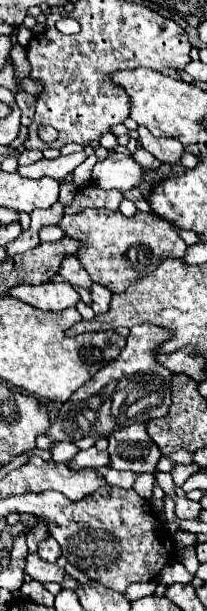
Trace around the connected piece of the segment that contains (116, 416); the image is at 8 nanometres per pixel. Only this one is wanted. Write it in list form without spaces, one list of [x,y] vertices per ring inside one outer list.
[[[153,324],[133,326],[125,348],[115,360],[101,368],[91,380],[87,380],[73,396],[61,406],[51,430],[37,438],[37,448],[53,450],[59,442],[67,440],[77,448],[95,446],[97,440],[109,438],[115,430],[131,426],[133,422],[145,422],[163,418],[171,406],[171,378],[173,374],[155,362],[155,348],[163,344],[171,334],[167,328]]]

